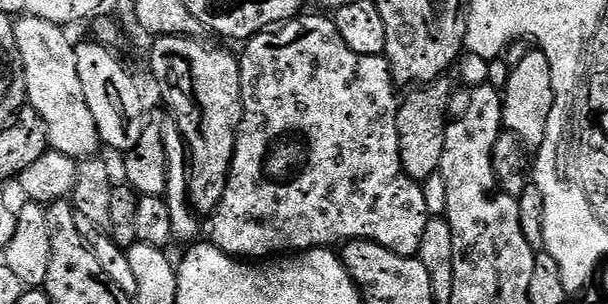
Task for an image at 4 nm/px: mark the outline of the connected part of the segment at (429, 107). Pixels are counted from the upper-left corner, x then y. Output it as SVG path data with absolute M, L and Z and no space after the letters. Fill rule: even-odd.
M440 77L434 83L415 85L406 96L402 96L397 113L397 137L401 165L410 179L424 181L431 174L438 172L441 165L441 153L445 153L447 133L447 106L451 103L451 87L446 78Z

